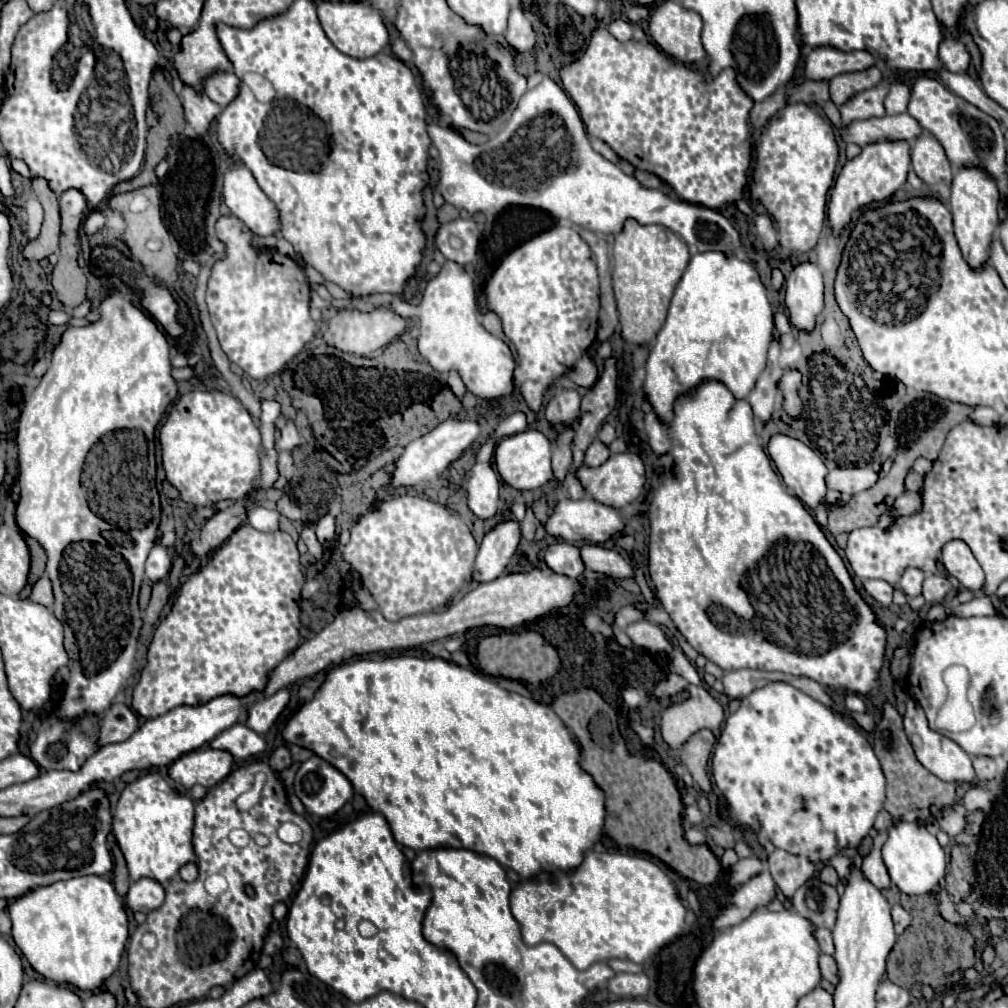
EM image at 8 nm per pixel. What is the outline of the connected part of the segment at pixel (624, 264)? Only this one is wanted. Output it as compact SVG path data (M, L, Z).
M626 219L622 231L616 233L612 261L612 287L620 313L622 337L624 341L648 345L664 325L674 287L688 267L688 245L664 225L640 225L636 219Z

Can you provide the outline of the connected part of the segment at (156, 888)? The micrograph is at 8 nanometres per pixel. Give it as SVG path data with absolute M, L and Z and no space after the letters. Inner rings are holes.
M138 879L130 885L130 891L126 895L126 905L132 911L152 911L158 909L164 903L164 887L156 879Z

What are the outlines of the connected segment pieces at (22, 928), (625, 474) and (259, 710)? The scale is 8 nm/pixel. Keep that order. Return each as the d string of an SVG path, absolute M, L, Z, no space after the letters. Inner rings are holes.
M76 877L72 881L58 881L44 889L34 889L18 897L8 907L12 919L12 937L28 963L48 981L58 985L72 985L80 991L96 991L120 967L120 959L128 941L128 915L122 899L112 883L104 877Z
M626 451L626 453L612 453L610 459L596 467L596 469L590 469L590 467L580 467L576 471L578 479L582 481L584 489L600 503L604 505L612 505L616 509L620 507L626 507L626 503L634 503L642 491L644 491L644 485L646 485L646 467L644 467L644 461L638 453L634 451Z
M280 689L274 695L264 697L264 699L260 697L254 705L250 705L246 725L250 729L254 729L256 733L260 733L260 735L268 733L270 727L280 717L280 713L286 709L288 701L290 701L290 691L288 689Z

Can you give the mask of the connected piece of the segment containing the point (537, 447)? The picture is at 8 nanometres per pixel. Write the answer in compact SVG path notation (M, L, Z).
M526 429L522 433L506 437L506 439L502 439L498 443L496 455L494 455L494 465L496 465L498 473L500 473L500 477L508 485L512 485L514 489L526 491L526 489L544 487L546 483L550 483L554 479L550 459L552 459L550 441L546 439L546 435L542 435L540 431L534 431L534 429Z

